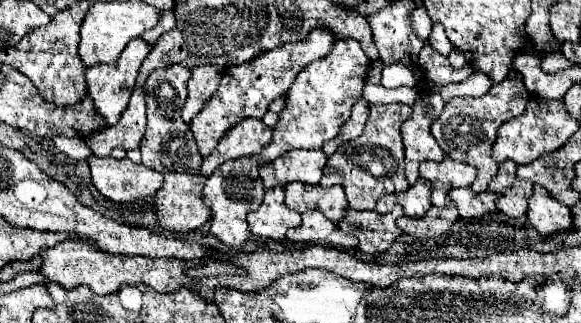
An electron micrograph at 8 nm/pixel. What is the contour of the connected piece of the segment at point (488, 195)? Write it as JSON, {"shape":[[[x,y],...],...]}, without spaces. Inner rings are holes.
{"shape":[[[454,188],[448,194],[462,218],[482,218],[486,214],[492,214],[496,210],[496,198],[498,194],[494,192],[482,192],[476,194],[472,188]]]}

